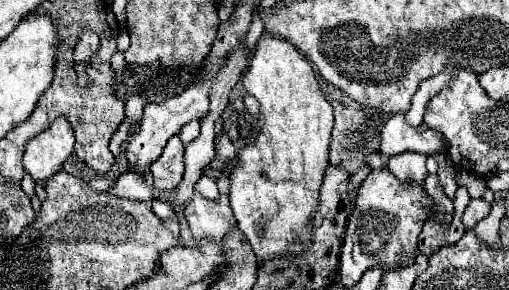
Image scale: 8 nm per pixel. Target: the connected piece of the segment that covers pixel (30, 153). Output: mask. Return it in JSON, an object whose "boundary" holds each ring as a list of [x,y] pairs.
{"boundary":[[[58,116],[44,132],[40,132],[38,136],[30,138],[24,146],[24,170],[34,178],[34,180],[42,180],[42,184],[54,176],[56,172],[62,170],[62,164],[72,156],[74,150],[74,130],[68,122],[66,116]]]}

